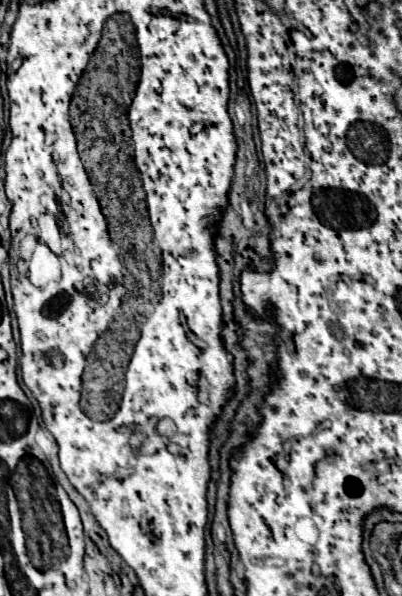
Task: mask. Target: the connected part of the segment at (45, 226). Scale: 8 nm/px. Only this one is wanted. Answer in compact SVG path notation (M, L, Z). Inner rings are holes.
M50 214L38 218L40 242L46 244L57 256L62 255L61 233L56 219Z

